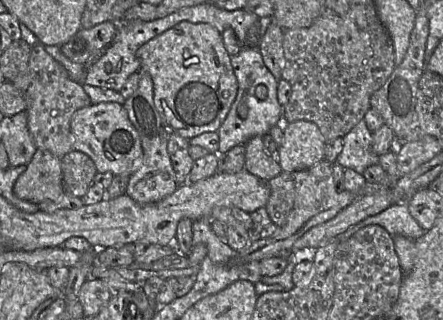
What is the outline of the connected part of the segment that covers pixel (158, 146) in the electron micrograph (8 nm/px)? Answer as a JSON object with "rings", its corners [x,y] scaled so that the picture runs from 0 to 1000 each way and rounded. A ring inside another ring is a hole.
{"rings":[[[323,213],[312,219],[312,231],[312,275],[282,313],[278,334],[316,428],[321,484],[302,506],[302,534],[291,550],[282,606],[312,634],[336,638],[391,606],[402,581],[377,469],[379,425],[388,409],[372,394],[350,334],[339,231]]]}

